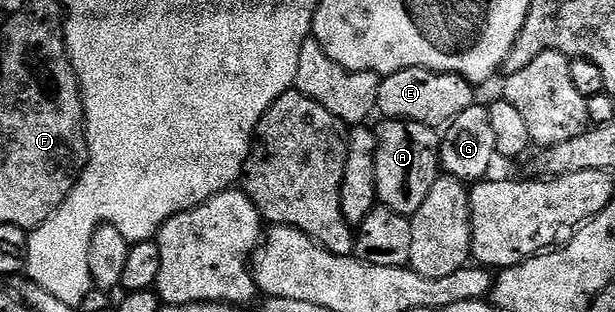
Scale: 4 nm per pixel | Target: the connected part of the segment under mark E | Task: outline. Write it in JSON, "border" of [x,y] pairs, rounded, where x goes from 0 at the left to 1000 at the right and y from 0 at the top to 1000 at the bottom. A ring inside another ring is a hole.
{"border":[[[706,221],[642,228],[620,247],[611,359],[615,365],[621,362],[618,372],[634,388],[673,388],[689,401],[722,407],[732,388],[738,388],[746,369],[753,369],[753,356],[759,356],[759,343],[766,343],[772,330],[769,285],[771,276],[758,247],[748,247],[738,234],[711,234]]]}

